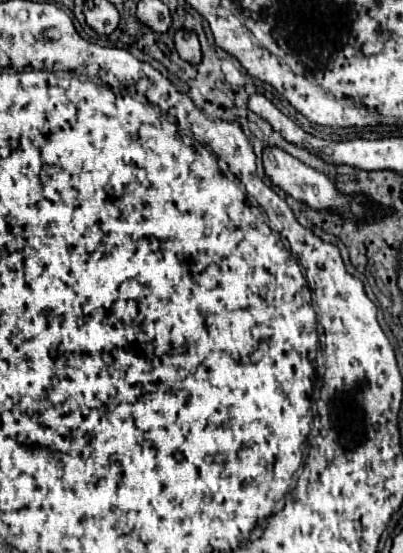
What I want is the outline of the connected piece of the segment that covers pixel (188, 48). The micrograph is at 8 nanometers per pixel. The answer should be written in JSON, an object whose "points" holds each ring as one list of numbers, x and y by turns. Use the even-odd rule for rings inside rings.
{"points":[[177,31,175,33,175,47,177,47,177,53,183,61,191,63,191,65,199,65,201,63,201,45,199,45,199,39,197,39,197,33,193,31]]}

